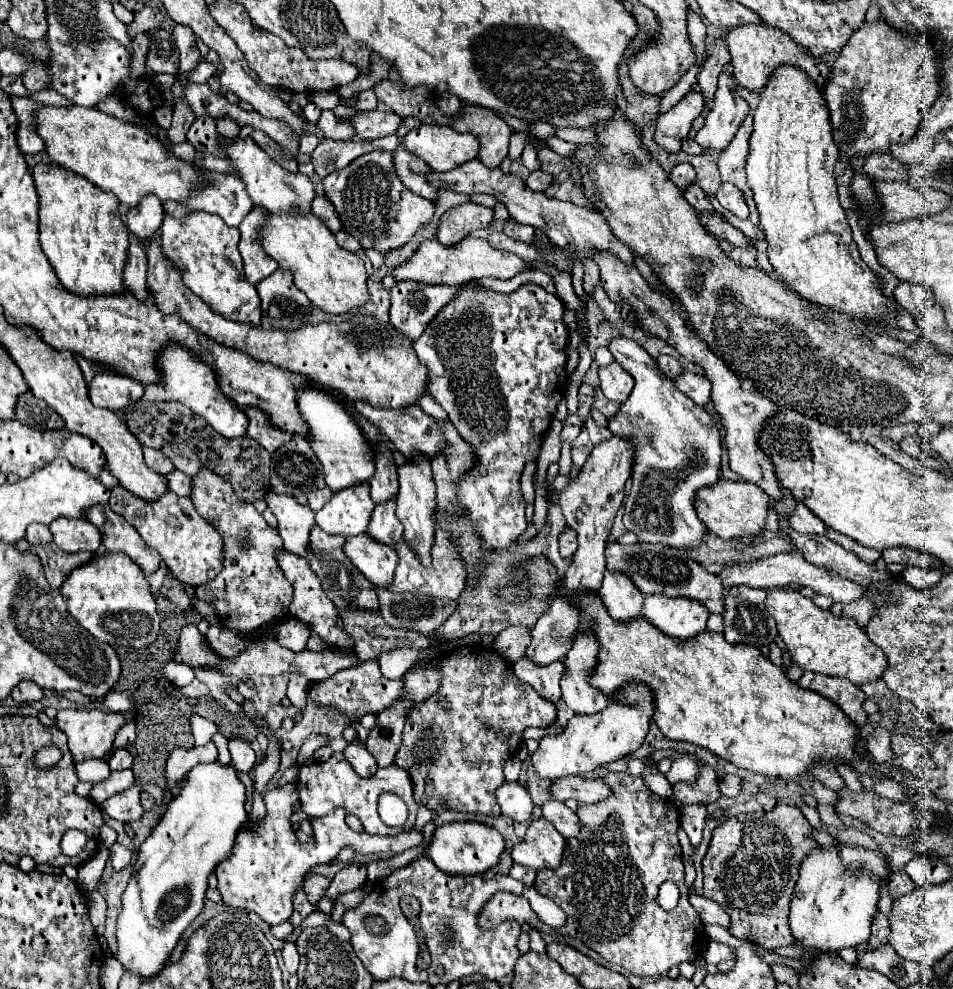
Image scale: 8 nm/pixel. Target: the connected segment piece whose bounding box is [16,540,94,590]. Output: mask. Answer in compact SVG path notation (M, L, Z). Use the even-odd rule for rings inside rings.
M20 540L20 542L16 542L16 546L20 550L32 550L40 556L46 580L54 590L60 590L60 584L64 582L64 576L68 576L68 572L72 572L72 568L88 562L94 556L94 554L88 554L88 552L74 552L74 554L64 552L54 542L44 544L44 546L30 546L28 542Z

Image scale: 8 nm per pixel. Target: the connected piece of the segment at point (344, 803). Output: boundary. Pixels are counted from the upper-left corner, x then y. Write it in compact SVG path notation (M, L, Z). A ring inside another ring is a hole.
M342 752L332 754L326 762L306 762L304 766L300 766L300 770L298 770L298 792L300 792L300 806L308 816L320 818L320 816L326 816L328 812L332 812L334 808L340 806L348 814L354 814L354 816L360 818L364 832L380 834L380 836L392 836L392 834L412 830L414 820L416 820L416 810L418 810L416 802L412 800L412 780L408 780L406 770L390 764L388 768L380 768L372 778L364 780L364 778L356 776L356 772L352 770L352 766L348 764L348 760L344 758ZM382 792L394 792L396 796L400 796L408 804L406 824L392 828L392 826L386 826L380 820L376 806L378 806L378 796Z

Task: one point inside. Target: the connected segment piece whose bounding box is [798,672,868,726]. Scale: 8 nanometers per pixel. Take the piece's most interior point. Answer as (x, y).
(848, 697)

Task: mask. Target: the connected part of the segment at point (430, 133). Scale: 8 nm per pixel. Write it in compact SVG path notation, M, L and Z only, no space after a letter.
M422 124L404 140L408 152L416 152L432 170L448 172L478 156L480 144L474 134L458 134L450 126Z

